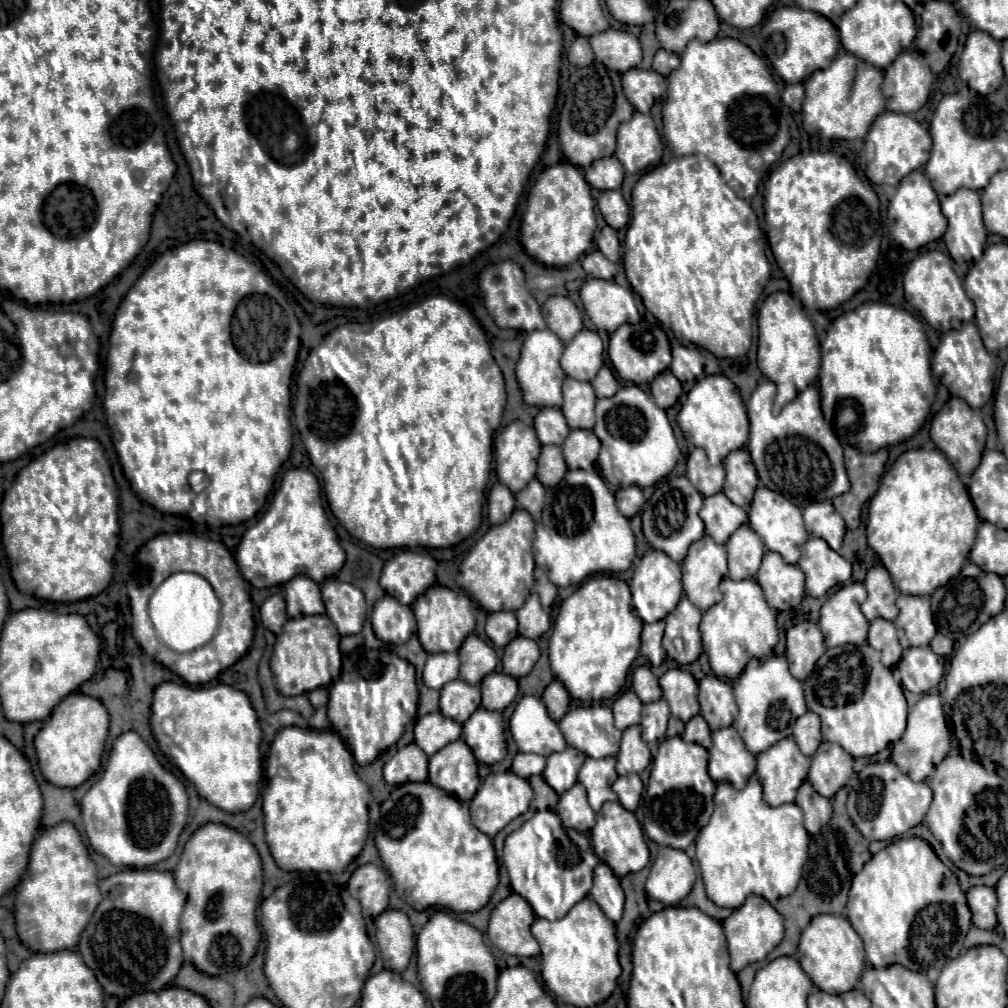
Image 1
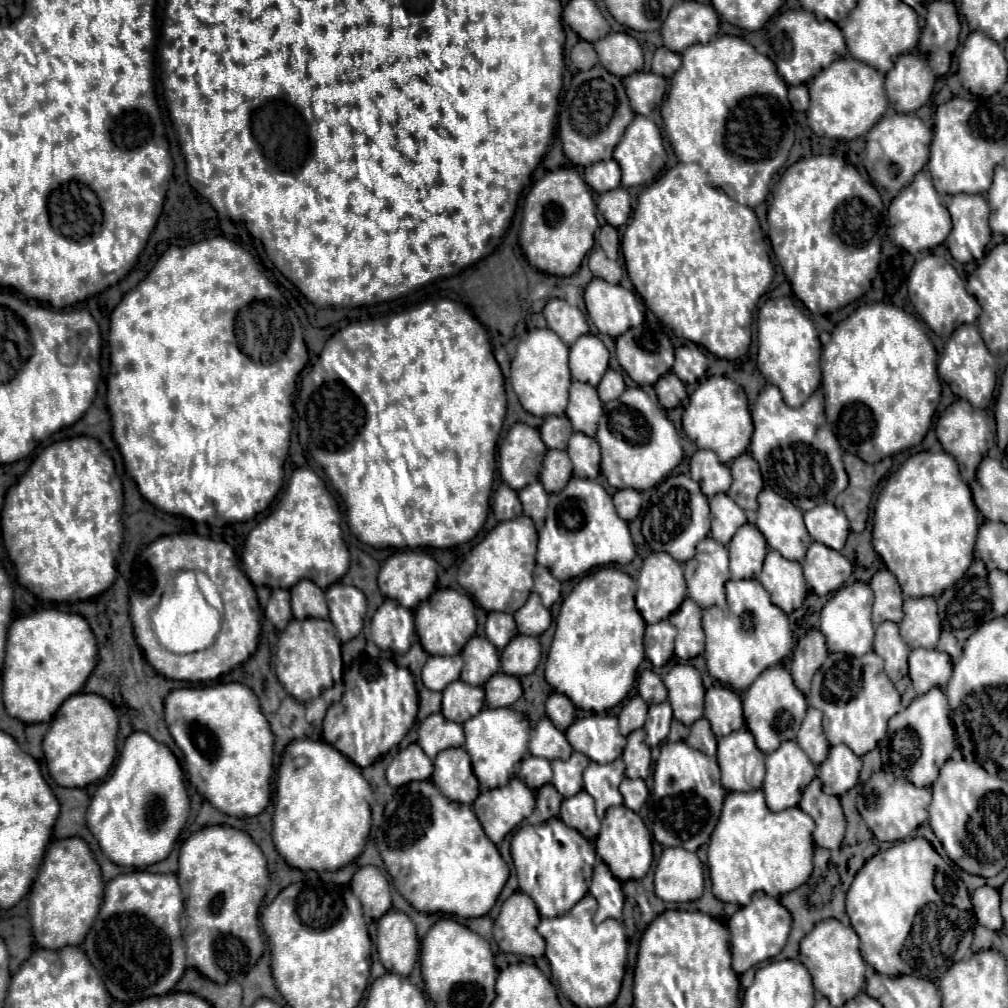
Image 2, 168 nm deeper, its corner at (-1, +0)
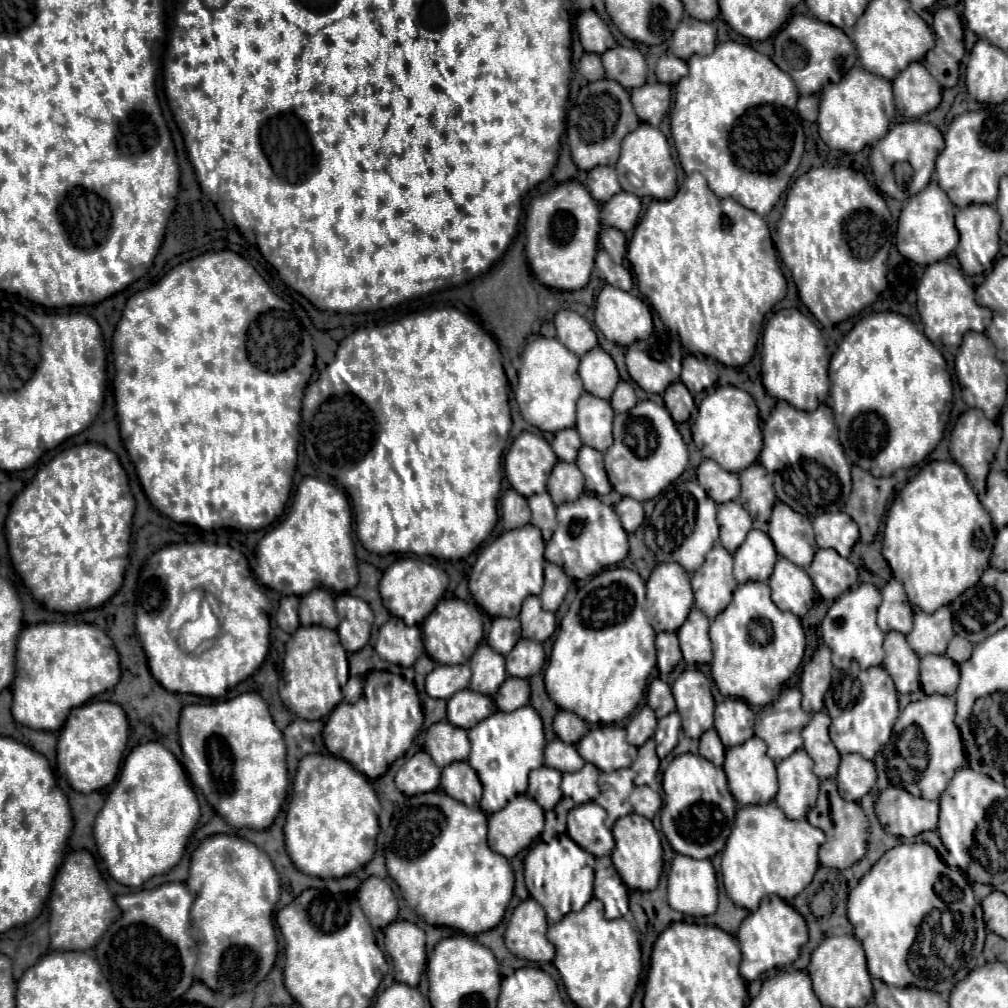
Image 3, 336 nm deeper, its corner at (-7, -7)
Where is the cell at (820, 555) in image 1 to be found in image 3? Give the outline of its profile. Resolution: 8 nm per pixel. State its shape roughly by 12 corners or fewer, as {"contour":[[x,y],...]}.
{"contour":[[818,549],[806,571],[820,597],[834,601],[858,581],[836,551]]}

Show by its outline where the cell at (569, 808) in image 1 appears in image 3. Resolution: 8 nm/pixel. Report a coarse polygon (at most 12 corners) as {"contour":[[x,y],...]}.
{"contour":[[590,801],[568,813],[568,835],[594,857],[614,851],[606,811]]}

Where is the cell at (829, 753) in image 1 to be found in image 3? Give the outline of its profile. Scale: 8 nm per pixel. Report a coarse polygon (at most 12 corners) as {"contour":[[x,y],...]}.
{"contour":[[858,753],[844,755],[836,783],[860,801],[876,783],[876,767]]}

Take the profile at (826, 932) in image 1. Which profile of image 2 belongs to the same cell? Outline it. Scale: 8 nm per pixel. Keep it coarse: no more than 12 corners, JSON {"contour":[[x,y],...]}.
{"contour":[[822,920],[800,942],[814,988],[842,1006],[864,988],[852,926]]}

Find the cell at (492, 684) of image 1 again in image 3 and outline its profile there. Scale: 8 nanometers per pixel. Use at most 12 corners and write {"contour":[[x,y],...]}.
{"contour":[[506,677],[494,701],[500,711],[528,705],[526,679]]}

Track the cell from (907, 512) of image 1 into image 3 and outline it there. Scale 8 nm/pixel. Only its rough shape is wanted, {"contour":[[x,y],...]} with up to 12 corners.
{"contour":[[962,467],[896,495],[882,555],[936,611],[980,581],[994,535]]}

